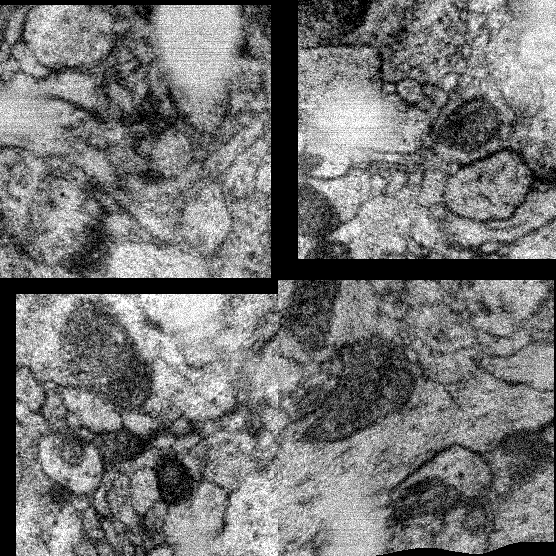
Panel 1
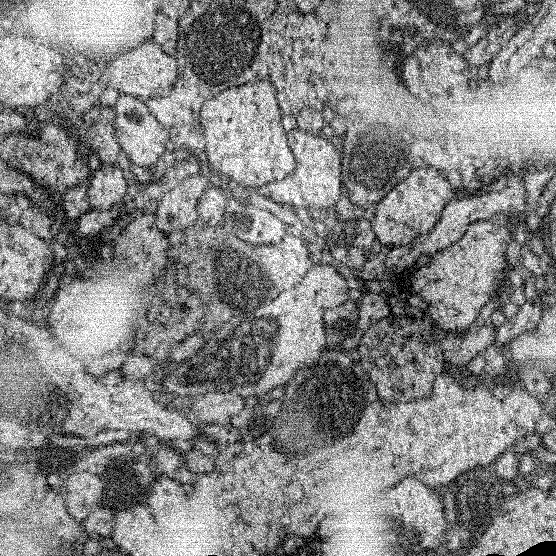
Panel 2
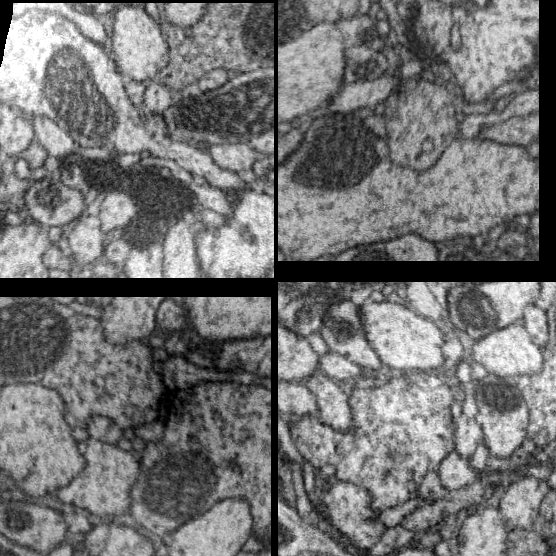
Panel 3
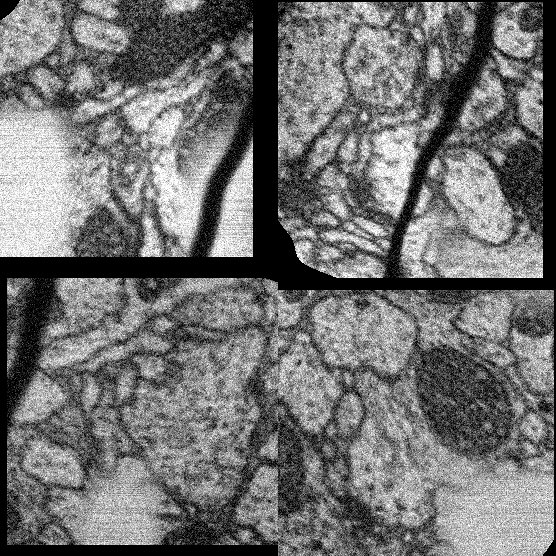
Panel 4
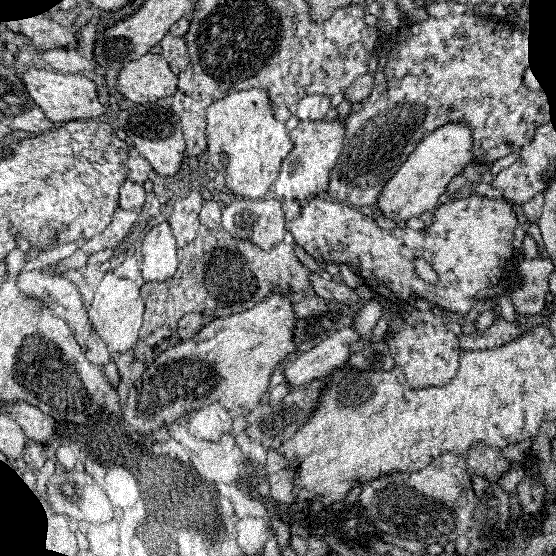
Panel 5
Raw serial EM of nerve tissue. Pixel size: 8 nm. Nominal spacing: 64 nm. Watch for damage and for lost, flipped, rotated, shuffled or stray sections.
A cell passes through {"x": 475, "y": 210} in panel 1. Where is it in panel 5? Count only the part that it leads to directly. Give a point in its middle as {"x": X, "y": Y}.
{"x": 416, "y": 187}

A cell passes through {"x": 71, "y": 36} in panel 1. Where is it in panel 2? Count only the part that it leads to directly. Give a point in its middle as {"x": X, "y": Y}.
{"x": 15, "y": 69}

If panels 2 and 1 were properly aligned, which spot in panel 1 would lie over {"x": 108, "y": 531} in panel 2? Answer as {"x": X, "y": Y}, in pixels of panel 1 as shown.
{"x": 159, "y": 529}

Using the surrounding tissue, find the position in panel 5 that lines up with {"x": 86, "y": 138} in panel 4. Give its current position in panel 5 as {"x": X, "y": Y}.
{"x": 265, "y": 487}

